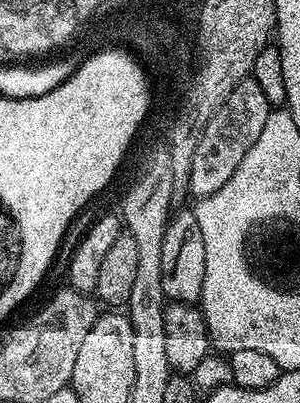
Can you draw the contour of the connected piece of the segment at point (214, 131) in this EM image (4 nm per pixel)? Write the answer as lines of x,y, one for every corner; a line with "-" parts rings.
253,77
240,81
240,85
232,89
228,101
215,113
212,121
208,121
204,137
200,137
196,153
192,153
192,173
188,191
191,196
194,194
195,200
216,193
216,189
221,189
230,180
232,173
236,173
240,161
244,161
244,153
248,153
248,149
256,145
256,137
260,137
264,121
268,121
271,110
272,106

